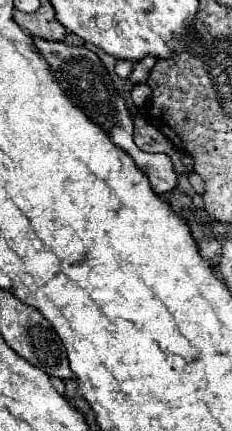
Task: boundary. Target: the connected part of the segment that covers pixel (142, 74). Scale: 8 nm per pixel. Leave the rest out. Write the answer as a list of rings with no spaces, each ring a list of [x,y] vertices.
[[[150,57],[138,61],[136,67],[134,67],[134,71],[132,71],[132,75],[130,75],[130,81],[132,81],[132,83],[144,83],[144,81],[148,79],[150,69],[154,67],[154,63],[156,63],[156,61],[152,61]]]

